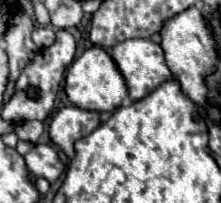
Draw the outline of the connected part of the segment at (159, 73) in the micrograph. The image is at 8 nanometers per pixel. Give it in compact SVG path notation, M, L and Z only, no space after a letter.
M128 39L128 41L122 41L116 47L112 47L112 57L114 57L118 69L122 71L124 79L128 79L128 93L130 93L132 101L138 101L142 97L146 97L160 83L172 79L172 73L170 73L166 61L164 61L164 53L158 53L156 43L150 41L150 39Z

